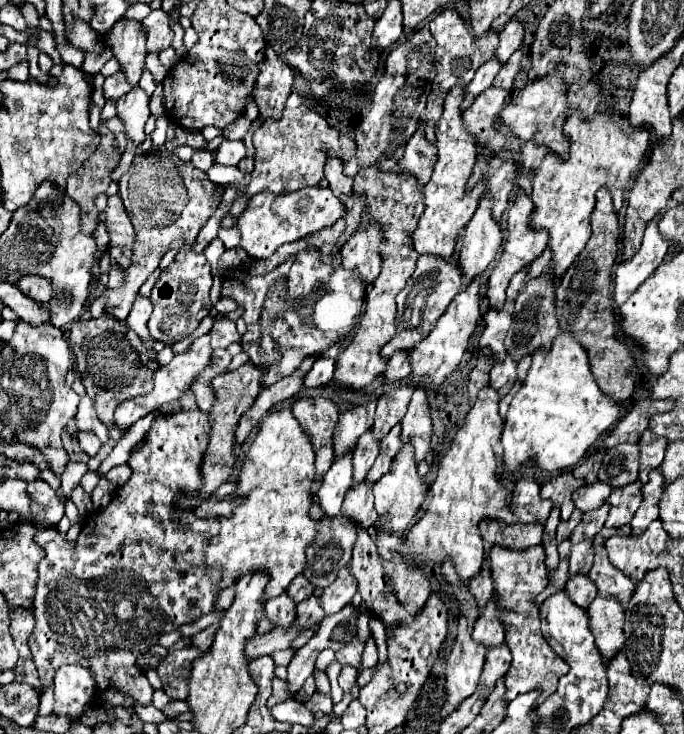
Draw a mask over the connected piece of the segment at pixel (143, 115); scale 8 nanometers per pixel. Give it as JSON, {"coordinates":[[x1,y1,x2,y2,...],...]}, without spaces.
{"coordinates":[[134,87,130,93,122,95,116,101,116,115,122,117,126,133,134,139,136,145,140,145,146,137,144,125,150,117,150,97,142,87]]}

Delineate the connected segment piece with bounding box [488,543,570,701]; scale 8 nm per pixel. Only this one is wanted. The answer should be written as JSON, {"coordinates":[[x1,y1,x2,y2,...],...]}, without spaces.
{"coordinates":[[542,543,528,549,508,549,508,547,492,547,490,549,490,569,496,583,496,595,504,611,500,613,500,621,506,625,506,641,512,651,512,665,506,673,506,699,512,701,520,693,526,693,534,687,542,689,542,699,556,691,558,679,568,673,568,663,560,659,546,637,540,631,540,613,536,605,538,593,548,585,548,569,546,569,546,553]]}

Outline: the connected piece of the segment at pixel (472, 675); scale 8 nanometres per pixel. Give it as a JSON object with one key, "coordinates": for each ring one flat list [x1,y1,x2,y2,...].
{"coordinates":[[460,615,456,643,446,661,446,703,442,707,442,717,446,717,448,711,456,709,458,703,464,701,464,697,476,691,484,659,486,647,472,639,468,621,464,615]]}

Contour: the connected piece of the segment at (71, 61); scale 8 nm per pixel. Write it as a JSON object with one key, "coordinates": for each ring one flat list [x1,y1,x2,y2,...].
{"coordinates":[[56,45,56,49,58,49,58,53,60,53,60,57,62,57,62,61,66,63,66,65,74,65,74,67,82,67,82,57,84,57,84,53,80,51,80,49,76,49,76,47,62,47,62,45]]}

